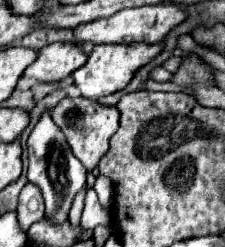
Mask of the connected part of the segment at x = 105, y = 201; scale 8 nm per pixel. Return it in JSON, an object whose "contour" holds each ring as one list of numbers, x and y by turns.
{"contour":[[100,174,96,178,94,189,98,195,98,199,101,205,106,209,110,209,110,206,112,206,112,202,114,202,114,190,110,179]]}

